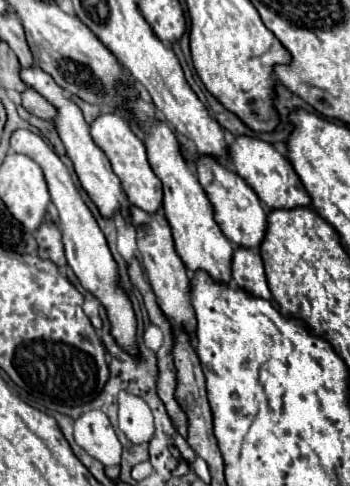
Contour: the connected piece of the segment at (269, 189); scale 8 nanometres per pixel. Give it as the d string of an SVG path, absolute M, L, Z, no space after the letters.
M235 138L233 144L229 146L229 156L231 156L231 164L235 168L235 172L257 192L257 196L261 198L261 202L269 208L269 210L293 210L297 206L311 206L311 198L305 190L305 186L301 184L297 172L293 170L291 162L281 156L271 144L257 140L257 138Z

